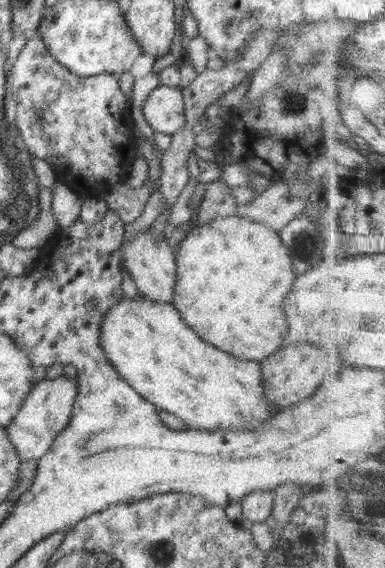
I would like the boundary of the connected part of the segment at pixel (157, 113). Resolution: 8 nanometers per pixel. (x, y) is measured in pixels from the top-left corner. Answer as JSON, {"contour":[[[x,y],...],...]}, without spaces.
{"contour":[[[160,84],[150,91],[143,106],[144,118],[154,131],[172,136],[185,126],[183,91]]]}

